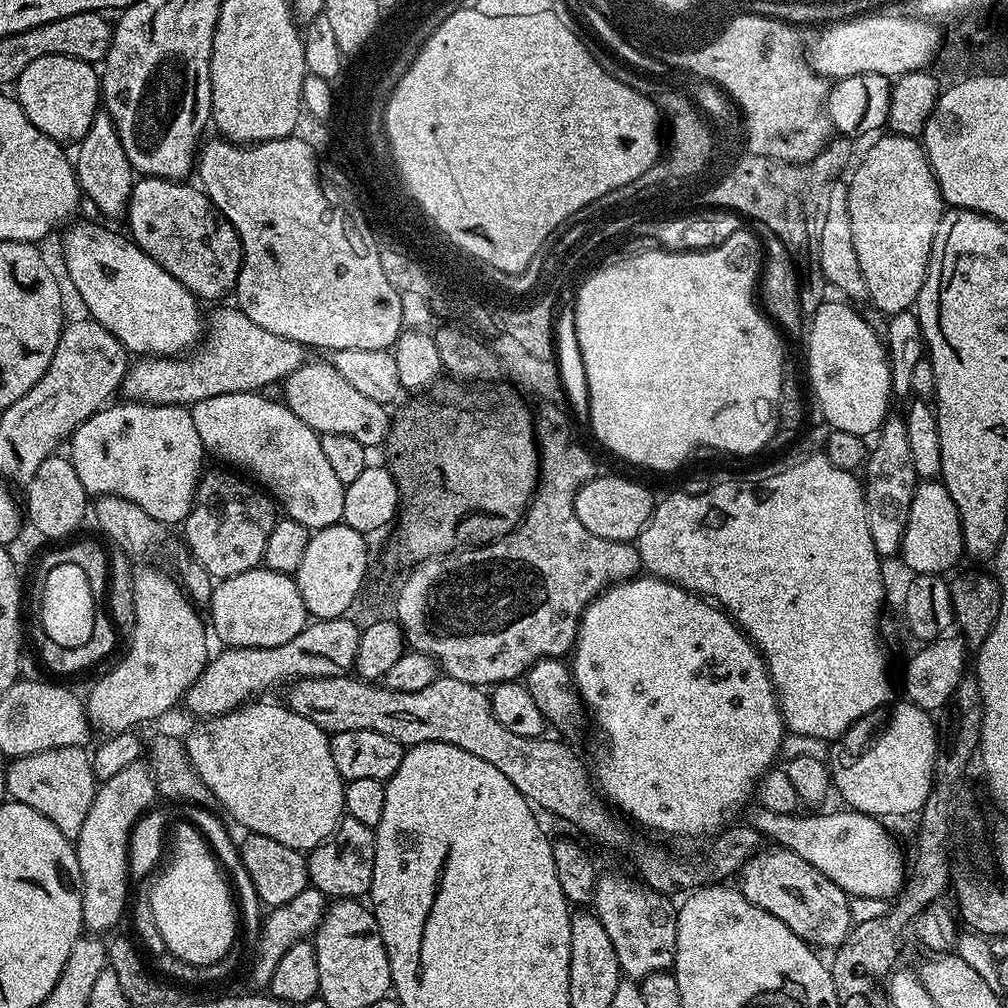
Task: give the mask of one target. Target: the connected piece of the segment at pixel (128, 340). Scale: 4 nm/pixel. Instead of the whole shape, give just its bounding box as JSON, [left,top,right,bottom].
[64,222,202,357]

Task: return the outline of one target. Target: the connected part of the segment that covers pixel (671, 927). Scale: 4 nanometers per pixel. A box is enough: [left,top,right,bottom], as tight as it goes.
[594,872,677,982]

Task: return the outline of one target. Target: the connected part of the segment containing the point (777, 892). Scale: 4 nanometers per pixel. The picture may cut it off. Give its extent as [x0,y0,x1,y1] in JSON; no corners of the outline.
[738,847,854,950]

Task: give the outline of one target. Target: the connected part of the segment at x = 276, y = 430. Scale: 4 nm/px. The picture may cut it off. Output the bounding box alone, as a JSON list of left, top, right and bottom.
[190,392,346,530]

